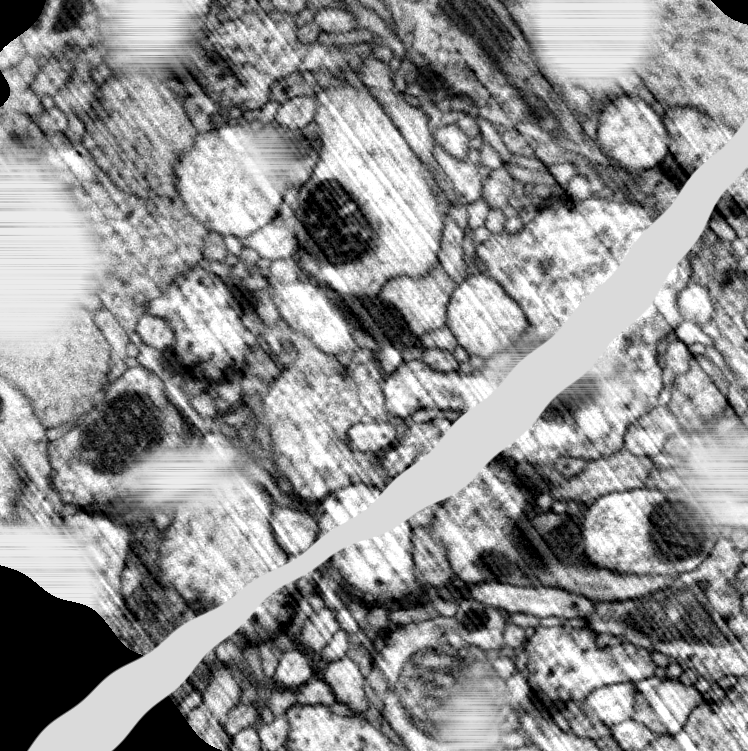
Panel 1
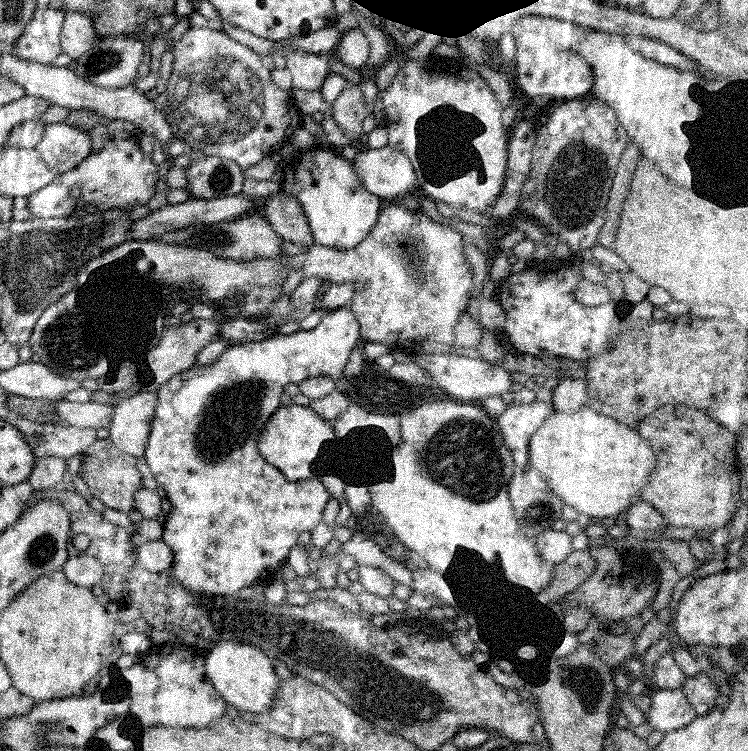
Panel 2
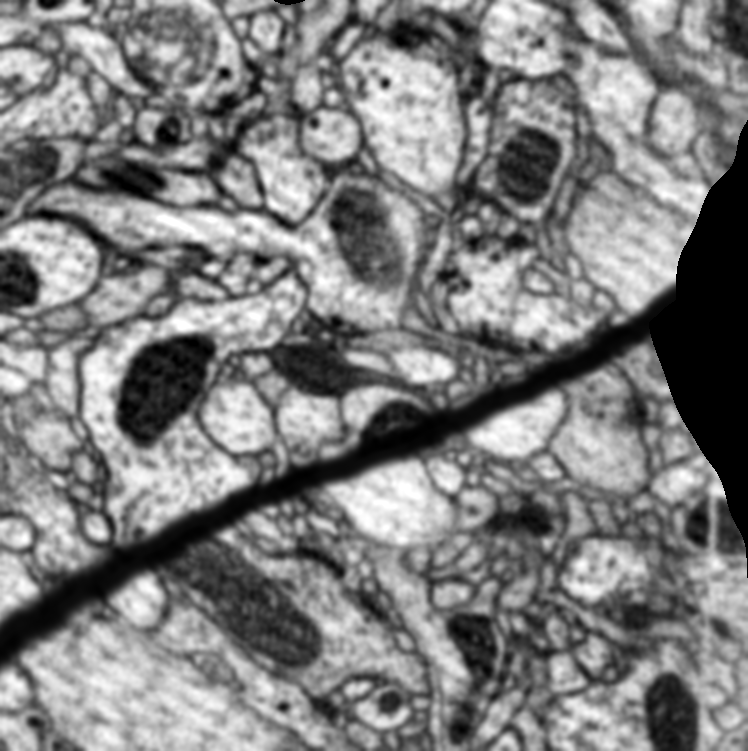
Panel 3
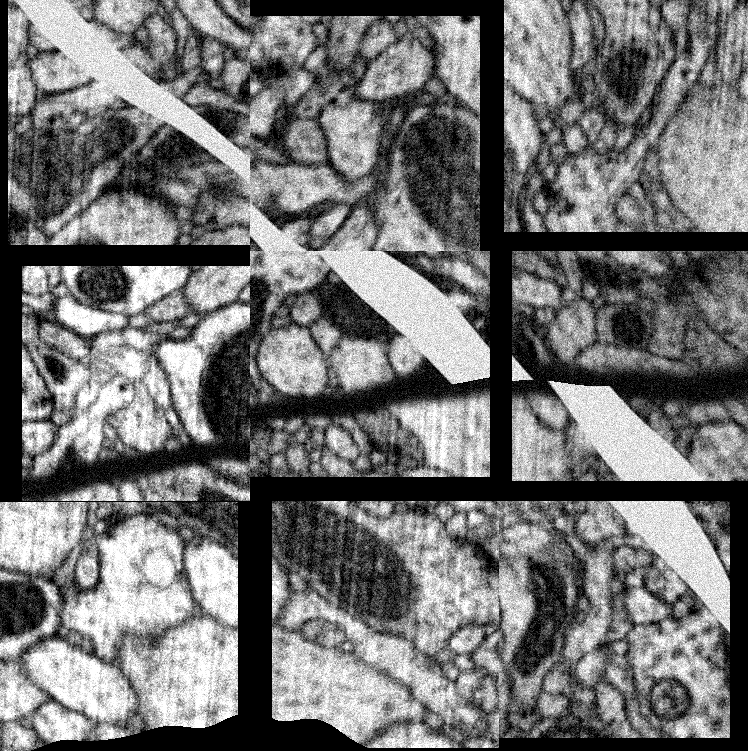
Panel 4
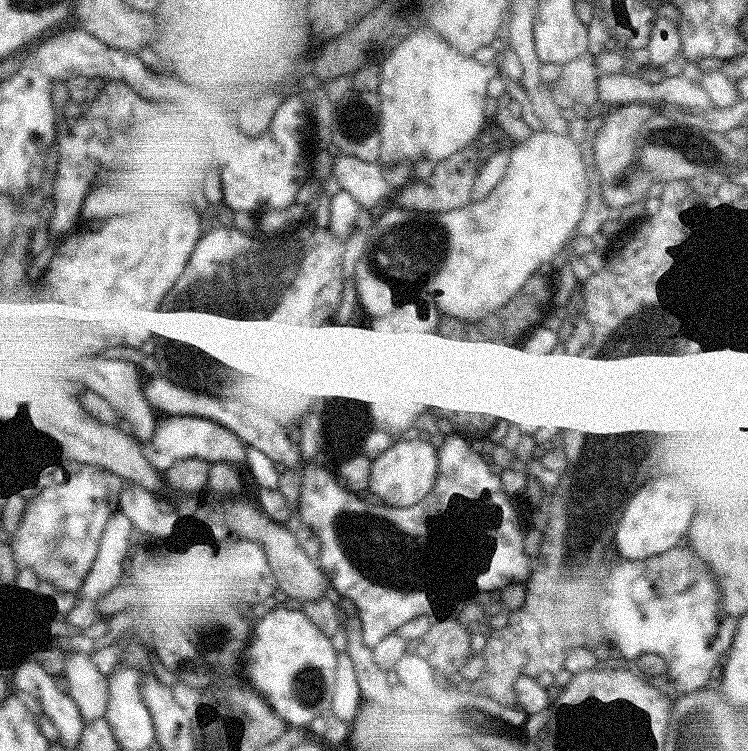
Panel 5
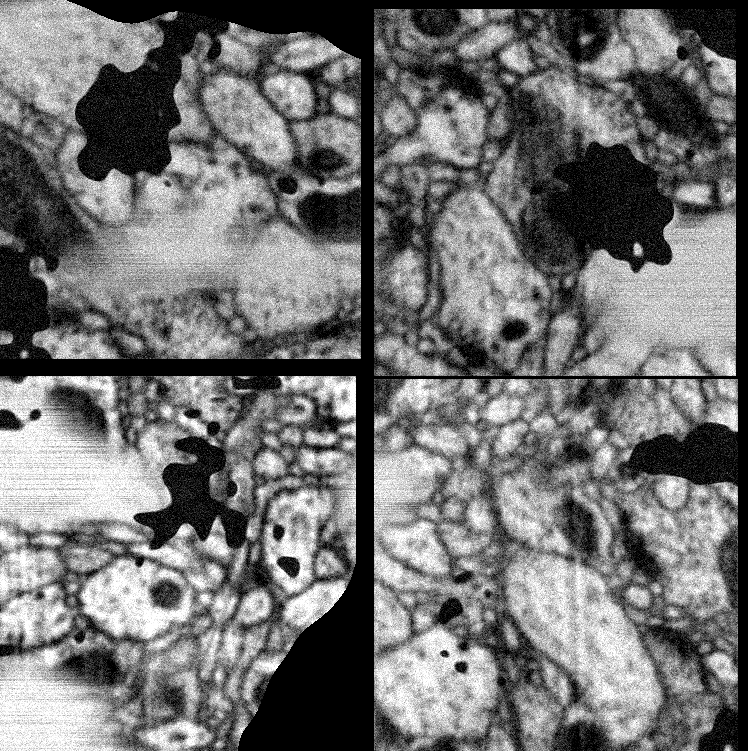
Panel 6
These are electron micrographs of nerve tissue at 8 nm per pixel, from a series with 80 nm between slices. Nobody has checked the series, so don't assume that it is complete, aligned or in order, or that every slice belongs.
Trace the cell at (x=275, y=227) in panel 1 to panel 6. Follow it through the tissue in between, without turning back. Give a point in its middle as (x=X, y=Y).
(x=485, y=42)

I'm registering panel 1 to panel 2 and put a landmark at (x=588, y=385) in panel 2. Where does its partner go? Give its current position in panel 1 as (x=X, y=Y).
(x=191, y=247)

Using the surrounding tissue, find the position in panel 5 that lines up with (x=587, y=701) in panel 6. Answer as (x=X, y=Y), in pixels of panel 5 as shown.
(x=464, y=233)

